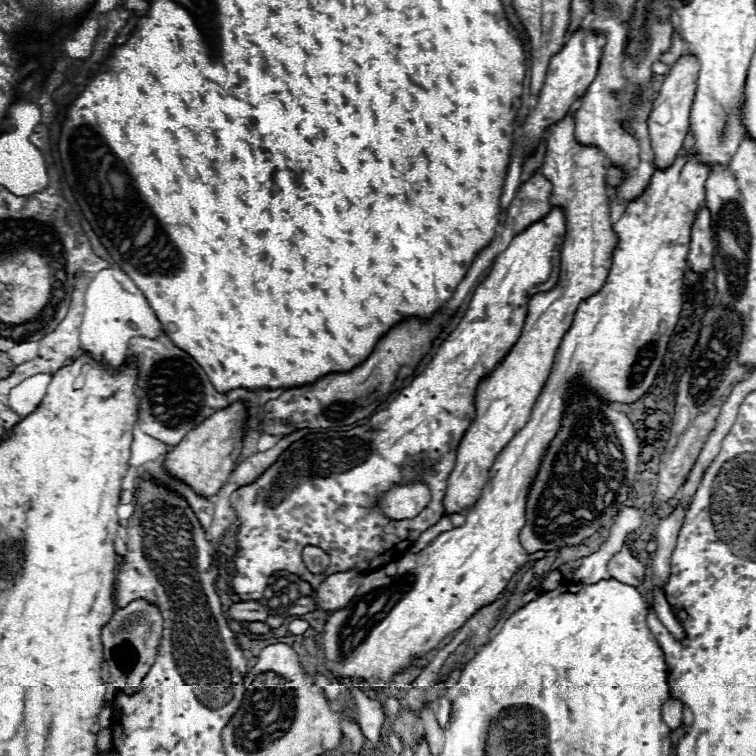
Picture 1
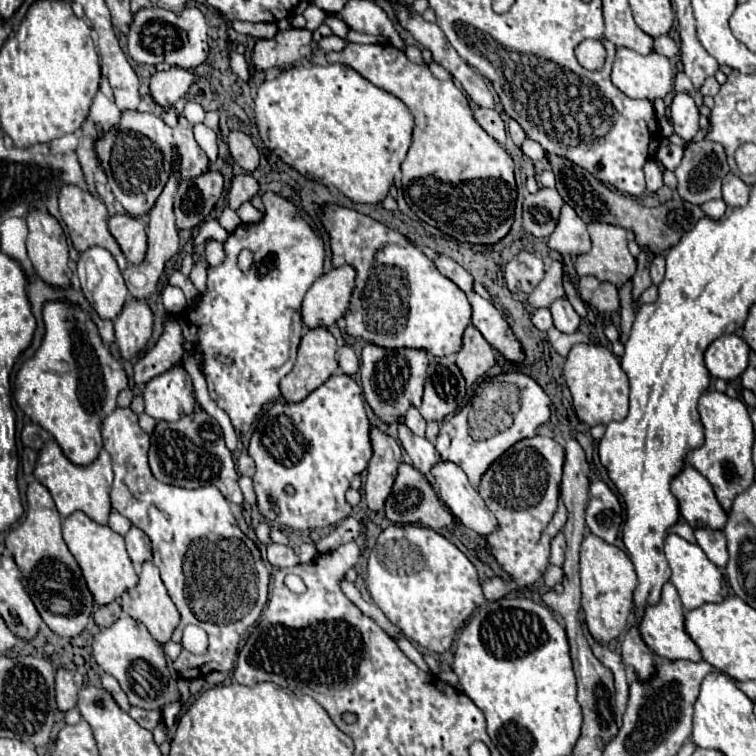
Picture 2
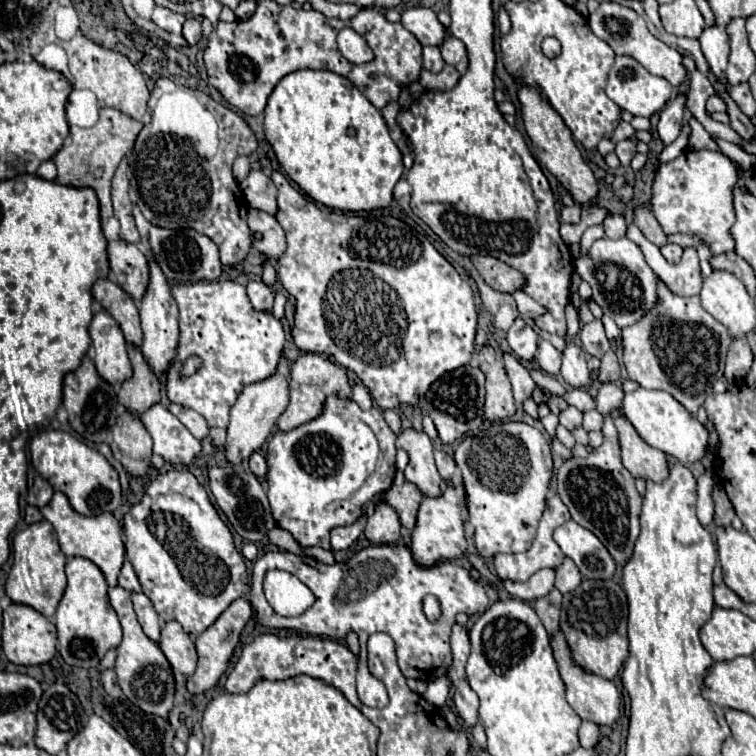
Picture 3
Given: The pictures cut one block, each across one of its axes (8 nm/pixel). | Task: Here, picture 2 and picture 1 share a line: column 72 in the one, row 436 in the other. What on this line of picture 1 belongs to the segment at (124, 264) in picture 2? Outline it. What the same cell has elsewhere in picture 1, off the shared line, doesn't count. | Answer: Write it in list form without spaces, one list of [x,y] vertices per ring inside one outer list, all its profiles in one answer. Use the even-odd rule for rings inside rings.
[[[234,402],[224,410],[214,412],[206,422],[200,422],[182,442],[174,446],[174,450],[166,458],[166,468],[172,476],[190,484],[198,494],[210,498],[216,494],[234,470],[234,462],[242,452],[242,438],[248,430],[248,410],[244,402]]]

